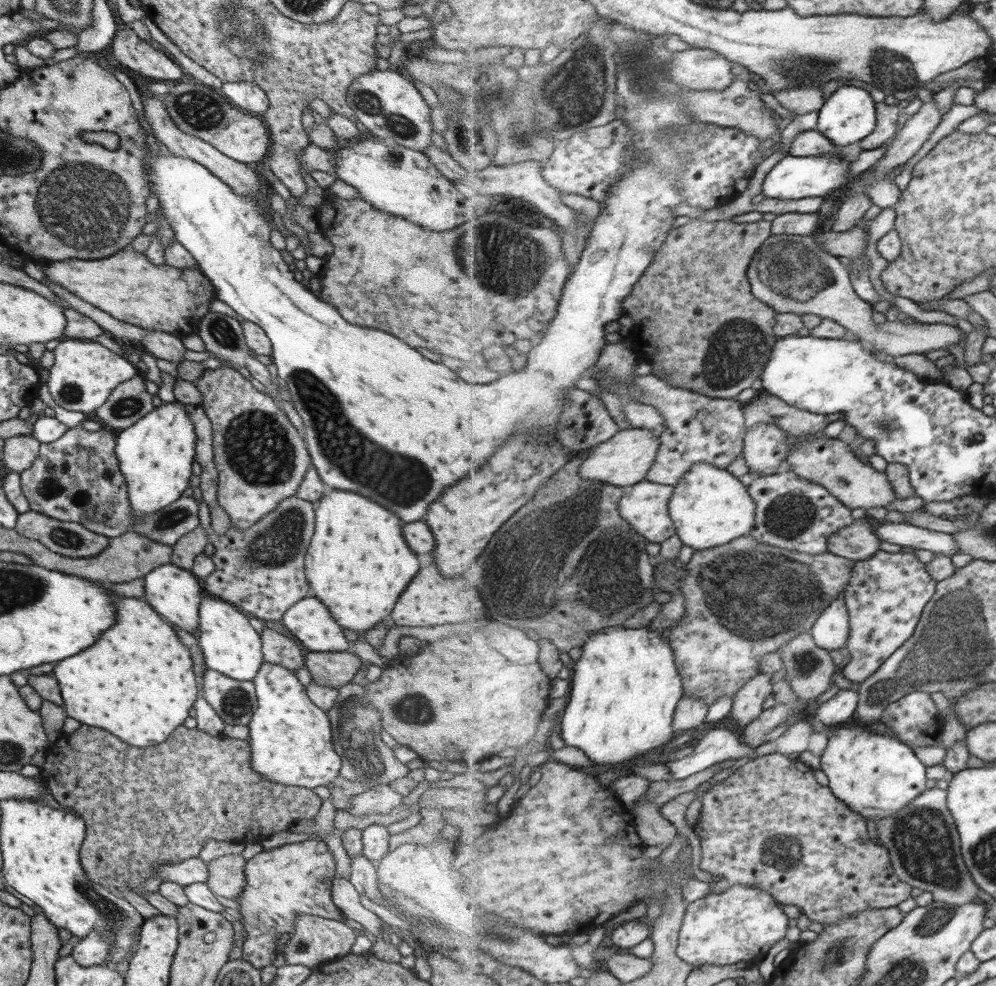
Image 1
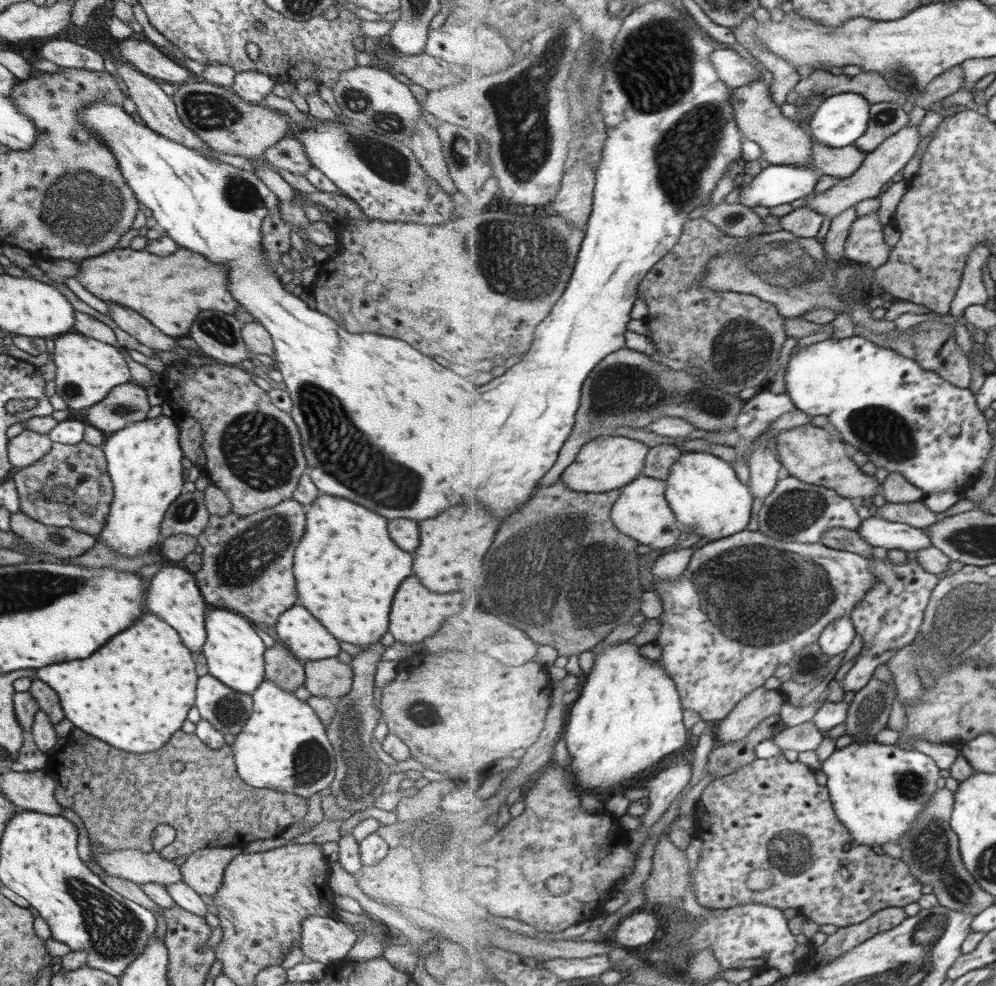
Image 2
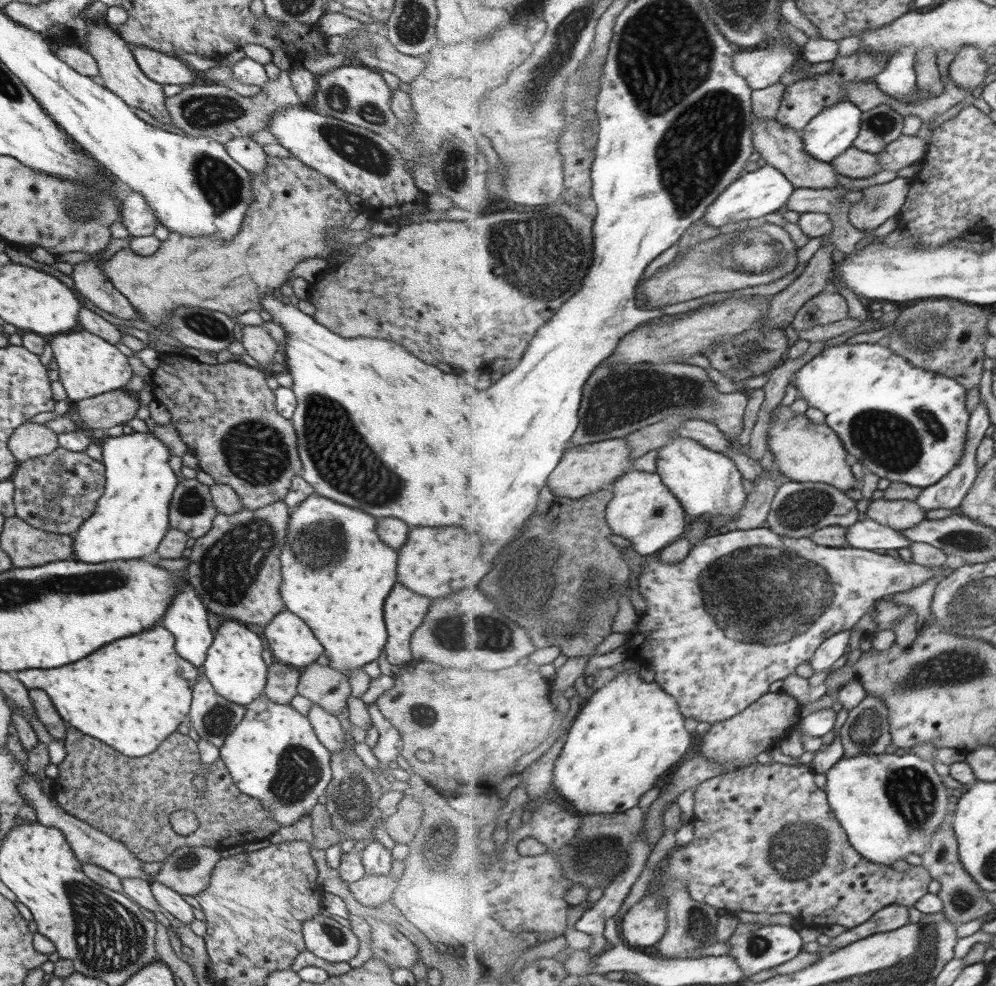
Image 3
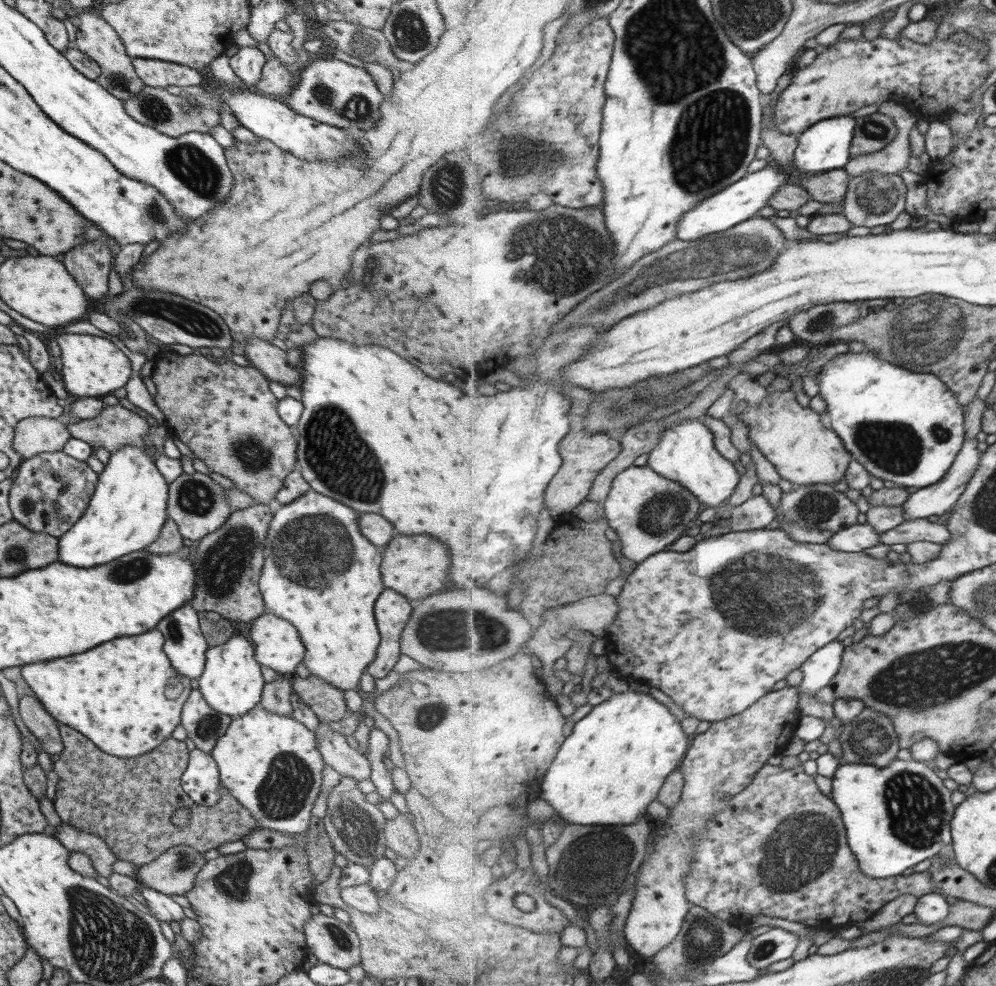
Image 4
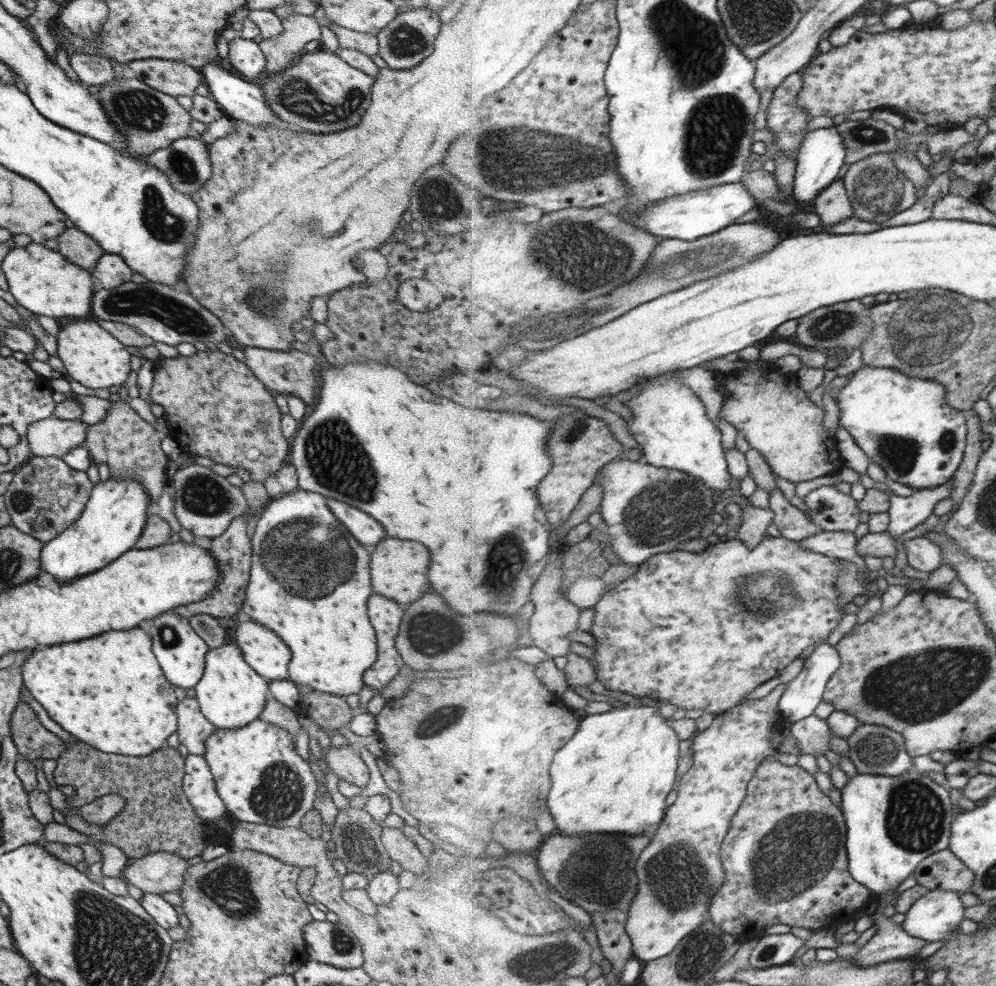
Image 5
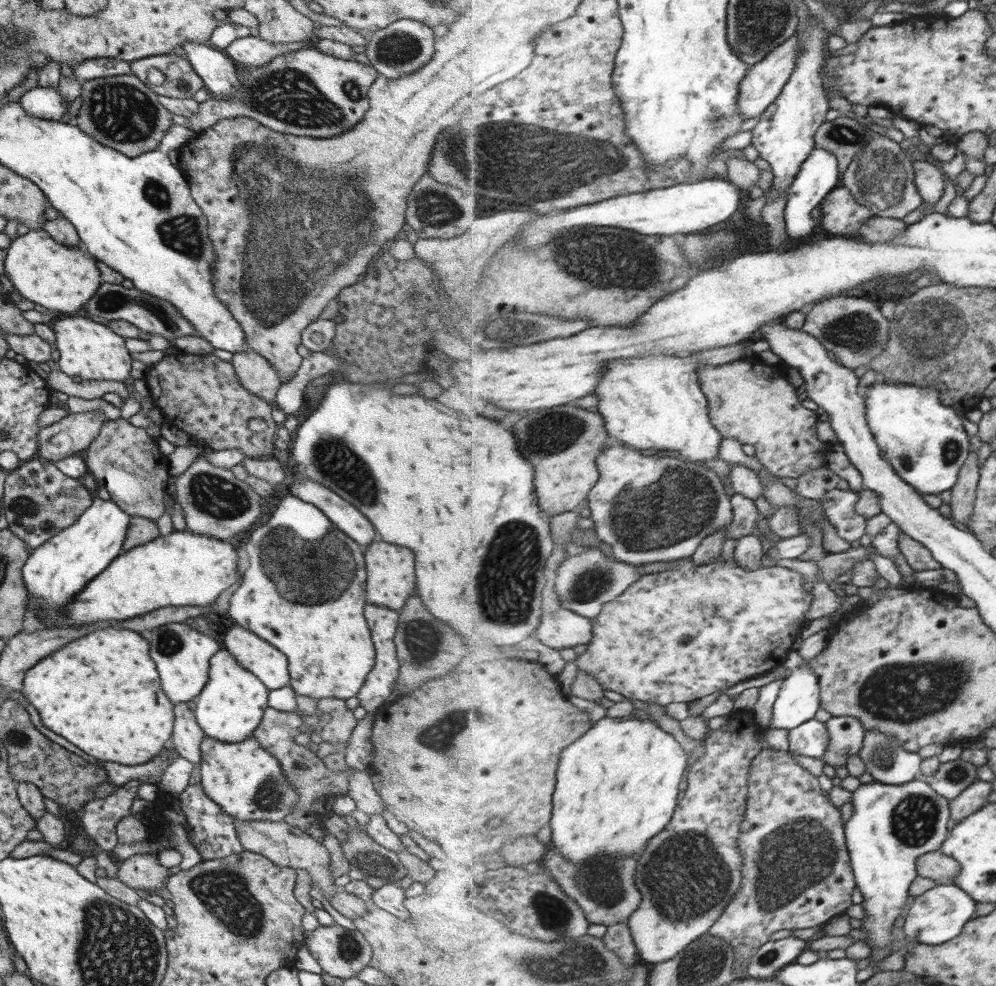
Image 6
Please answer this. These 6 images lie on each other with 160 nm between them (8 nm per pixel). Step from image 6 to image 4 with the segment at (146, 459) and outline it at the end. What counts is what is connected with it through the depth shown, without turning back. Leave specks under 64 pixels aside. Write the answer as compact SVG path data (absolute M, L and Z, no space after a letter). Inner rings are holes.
M107 405L100 417L94 419L68 420L67 429L73 438L88 442L94 450L99 446L116 452L124 445L144 449L155 462L152 451L145 449L143 437L149 432L151 420L118 405Z

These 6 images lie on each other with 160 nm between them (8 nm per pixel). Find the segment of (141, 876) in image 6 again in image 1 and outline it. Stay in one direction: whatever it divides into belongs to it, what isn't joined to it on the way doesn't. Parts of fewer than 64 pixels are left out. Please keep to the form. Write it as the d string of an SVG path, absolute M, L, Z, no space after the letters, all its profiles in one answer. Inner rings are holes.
M223 855L222 857L217 857L207 862L209 866L209 879L204 883L208 883L210 890L212 890L215 895L224 896L224 898L228 898L228 900L237 900L243 893L246 882L246 861L242 855Z

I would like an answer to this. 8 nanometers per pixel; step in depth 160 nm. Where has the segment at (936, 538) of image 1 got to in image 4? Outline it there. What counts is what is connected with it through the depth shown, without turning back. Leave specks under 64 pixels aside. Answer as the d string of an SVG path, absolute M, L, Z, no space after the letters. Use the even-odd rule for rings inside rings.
M869 522L855 524L842 532L835 533L829 542L835 549L846 552L862 552L883 544L881 532Z

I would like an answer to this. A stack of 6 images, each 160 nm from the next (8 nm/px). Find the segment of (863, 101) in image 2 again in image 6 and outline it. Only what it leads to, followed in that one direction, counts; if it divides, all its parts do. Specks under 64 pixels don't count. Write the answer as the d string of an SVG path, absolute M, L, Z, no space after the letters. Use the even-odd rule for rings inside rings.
M820 146L812 151L811 158L806 160L802 166L802 172L798 174L792 188L788 194L787 206L787 230L789 236L794 239L810 238L816 234L816 226L820 224L818 219L814 219L814 210L823 206L823 203L842 186L843 172L840 170L840 162L836 154L831 150L823 149Z

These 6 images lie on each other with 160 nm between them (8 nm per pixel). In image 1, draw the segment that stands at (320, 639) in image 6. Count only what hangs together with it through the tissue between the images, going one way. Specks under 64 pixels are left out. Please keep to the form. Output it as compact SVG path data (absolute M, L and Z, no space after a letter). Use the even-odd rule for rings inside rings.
M330 488L315 504L315 529L305 554L305 571L310 594L320 599L341 628L355 630L360 636L390 616L404 588L420 570L416 554L402 534L404 522L361 494Z

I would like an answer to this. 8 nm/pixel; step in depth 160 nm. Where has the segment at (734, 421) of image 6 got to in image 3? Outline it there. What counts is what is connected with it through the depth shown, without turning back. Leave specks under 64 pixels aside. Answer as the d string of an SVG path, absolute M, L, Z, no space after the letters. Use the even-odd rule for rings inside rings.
M789 406L781 407L776 421L768 430L769 450L776 456L776 464L781 473L796 482L825 482L843 491L861 487L854 467L848 462L850 453L841 436L830 424L812 423L808 416L796 415Z

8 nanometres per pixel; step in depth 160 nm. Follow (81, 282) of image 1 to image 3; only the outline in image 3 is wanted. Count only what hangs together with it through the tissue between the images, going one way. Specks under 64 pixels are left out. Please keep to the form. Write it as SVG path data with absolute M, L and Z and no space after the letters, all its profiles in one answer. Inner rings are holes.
M268 157L264 175L248 174L254 199L246 211L242 231L236 237L223 240L214 236L198 236L182 238L180 242L170 242L168 238L162 241L159 250L150 256L140 256L128 247L116 252L101 264L105 277L112 281L114 288L144 316L150 326L156 327L164 322L168 314L176 308L176 304L223 312L233 320L248 310L259 312L262 310L262 298L272 296L284 282L291 284L292 280L288 280L288 274L298 262L304 258L324 259L330 252L337 250L327 247L326 236L329 230L340 229L346 224L345 218L352 210L346 191L342 191L329 178L300 163L295 157Z

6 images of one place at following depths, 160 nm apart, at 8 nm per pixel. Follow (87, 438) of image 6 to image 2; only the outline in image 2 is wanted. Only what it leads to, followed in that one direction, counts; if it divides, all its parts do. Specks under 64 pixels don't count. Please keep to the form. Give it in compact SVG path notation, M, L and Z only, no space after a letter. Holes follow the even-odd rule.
M25 429L19 436L8 441L7 454L10 464L15 470L26 468L39 458L42 458L52 448L52 443L52 440L47 435Z

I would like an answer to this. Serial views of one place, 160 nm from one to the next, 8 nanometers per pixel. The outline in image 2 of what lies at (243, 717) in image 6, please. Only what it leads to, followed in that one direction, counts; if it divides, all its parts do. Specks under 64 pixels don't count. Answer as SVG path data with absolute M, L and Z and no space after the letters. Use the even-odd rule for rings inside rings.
M209 607L205 618L206 644L202 648L208 674L240 694L252 695L265 678L265 645L250 620L242 615Z

